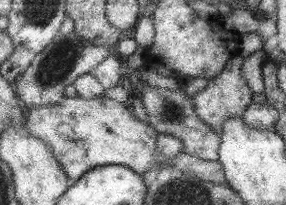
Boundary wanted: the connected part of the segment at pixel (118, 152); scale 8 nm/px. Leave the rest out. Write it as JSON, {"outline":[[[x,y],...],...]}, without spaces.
{"outline":[[[81,96],[65,97],[58,103],[28,110],[25,128],[31,136],[37,136],[50,145],[72,183],[76,183],[94,168],[112,164],[132,168],[144,176],[153,171],[156,162],[162,159],[158,150],[160,132],[149,123],[137,120],[128,104],[109,96],[95,100],[87,100]]]}

